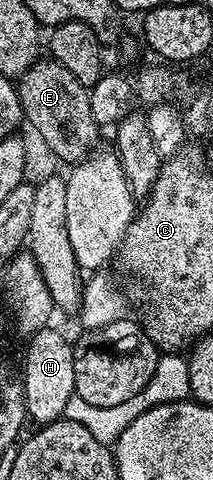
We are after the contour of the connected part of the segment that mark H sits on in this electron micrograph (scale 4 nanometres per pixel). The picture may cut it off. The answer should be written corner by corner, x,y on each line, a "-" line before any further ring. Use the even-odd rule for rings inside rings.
45,328
31,335
27,339
28,351
24,354
24,370
22,366
22,377
24,380
24,395
26,396
26,408
28,409
28,418
36,421
36,424
47,424
56,422
64,417
66,400
70,400
76,393
74,384
74,346
70,341
67,342
58,331
53,328

